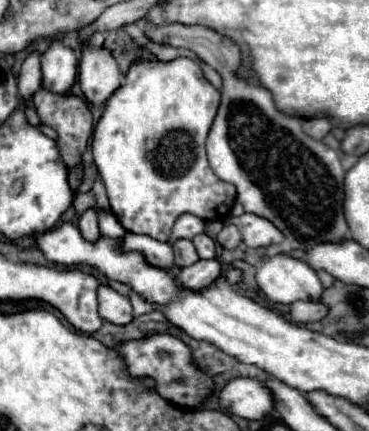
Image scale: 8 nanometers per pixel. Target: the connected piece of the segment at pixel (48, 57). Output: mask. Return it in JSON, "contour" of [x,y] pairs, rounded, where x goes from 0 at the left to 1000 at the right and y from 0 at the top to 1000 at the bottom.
{"contour":[[[144,93],[111,130],[117,204],[149,218],[182,218],[209,181],[209,135],[165,93]]]}

